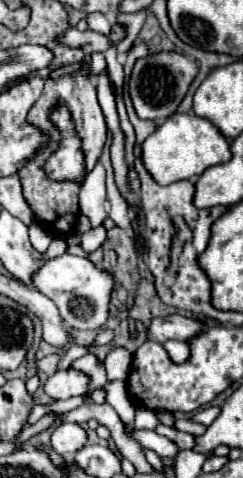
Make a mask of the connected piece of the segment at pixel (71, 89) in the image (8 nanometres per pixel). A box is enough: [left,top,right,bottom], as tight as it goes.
[29,76,107,172]

